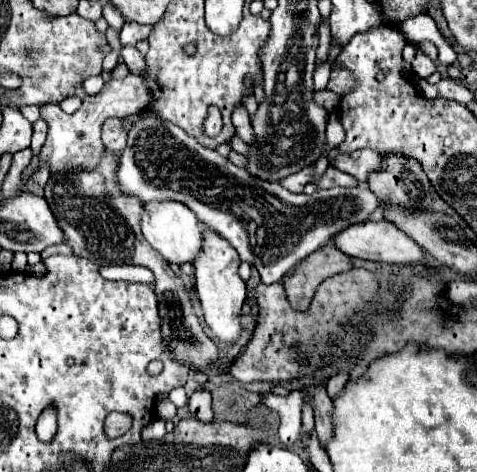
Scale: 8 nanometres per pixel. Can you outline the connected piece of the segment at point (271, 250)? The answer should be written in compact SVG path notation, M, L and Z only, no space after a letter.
M150 108L138 114L138 122L130 128L128 146L120 152L120 168L118 168L118 182L124 194L138 196L142 202L150 200L178 200L186 204L202 224L216 230L222 238L226 238L240 254L242 260L250 262L258 268L262 276L262 284L280 282L282 276L296 266L302 258L330 242L338 232L348 228L350 224L366 222L368 214L378 208L378 198L372 190L364 186L356 188L330 188L320 190L310 196L306 194L290 194L278 182L266 182L260 178L250 176L244 168L234 166L228 158L220 152L202 146L192 136L184 134L172 122L164 122L150 114Z

